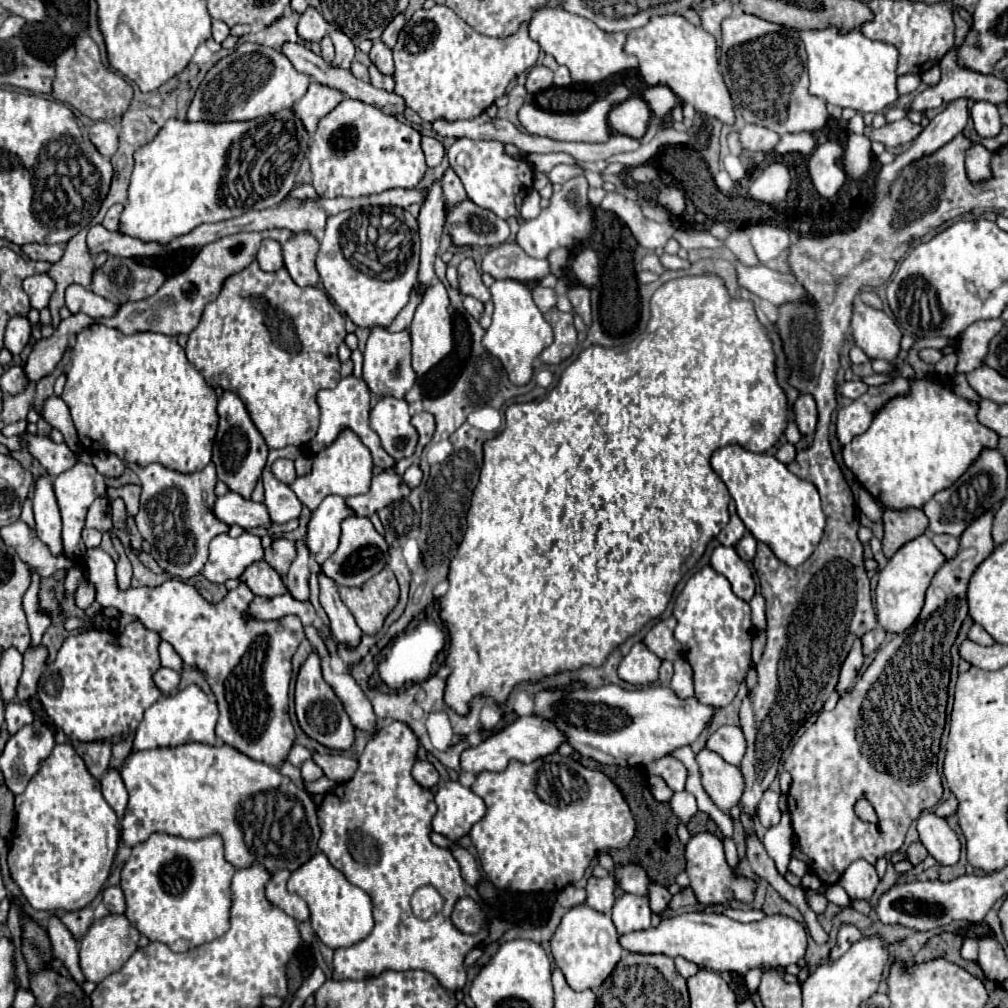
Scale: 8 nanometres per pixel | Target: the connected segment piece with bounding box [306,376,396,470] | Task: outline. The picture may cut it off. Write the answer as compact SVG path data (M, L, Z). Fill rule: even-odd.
M346 376L346 378L342 378L342 380L338 382L336 388L332 388L332 390L320 390L320 392L318 392L318 406L320 406L320 428L318 428L316 436L308 442L306 454L310 452L310 454L314 456L318 450L326 448L326 446L334 440L334 436L340 432L340 428L346 428L346 426L348 426L350 430L354 430L354 432L360 436L360 440L364 442L364 446L372 452L372 458L374 458L374 464L376 464L376 466L380 466L380 468L384 468L384 470L392 470L392 468L396 466L396 460L380 446L378 434L376 434L374 430L370 430L370 426L368 426L370 388L368 388L368 384L364 382L364 378Z

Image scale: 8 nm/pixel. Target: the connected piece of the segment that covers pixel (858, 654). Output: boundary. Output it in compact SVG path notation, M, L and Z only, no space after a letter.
M858 638L858 640L852 644L850 654L846 656L846 660L844 660L844 664L842 664L840 680L838 680L838 686L836 686L836 690L838 690L840 694L844 694L844 692L852 686L852 682L856 680L858 670L860 670L862 664L864 664L864 654L862 654L862 642L860 642L860 638Z

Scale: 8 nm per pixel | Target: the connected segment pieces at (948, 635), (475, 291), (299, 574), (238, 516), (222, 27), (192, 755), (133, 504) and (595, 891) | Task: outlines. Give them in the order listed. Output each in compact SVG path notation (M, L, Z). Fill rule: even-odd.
M988 510L984 512L982 516L978 516L960 536L960 550L954 558L946 560L944 566L936 572L936 576L932 578L932 584L926 592L926 604L918 616L918 620L914 622L914 626L910 626L906 632L902 634L896 634L894 640L890 644L886 644L884 648L878 650L874 662L870 664L870 668L862 674L862 678L856 682L856 686L852 690L848 690L836 704L834 710L830 712L820 712L818 714L818 720L806 728L806 732L798 738L798 742L794 744L790 756L786 758L784 762L784 770L790 772L792 776L792 784L790 784L790 792L788 792L788 810L790 810L790 816L792 816L792 828L794 828L794 834L798 838L798 846L800 850L810 858L810 872L816 874L820 878L820 882L830 888L832 884L836 884L840 880L840 876L844 874L844 870L858 858L864 858L868 860L870 864L876 864L878 858L882 856L888 856L892 852L898 852L904 844L904 838L906 838L906 830L910 826L912 820L916 820L924 810L934 810L936 804L940 802L942 798L942 782L940 782L940 776L936 772L936 754L938 754L938 748L940 748L940 736L942 736L942 730L944 730L944 720L946 720L946 700L948 700L948 694L946 694L946 688L948 688L948 680L950 680L950 646L968 614L968 604L966 604L966 586L968 586L968 580L972 576L972 572L976 570L976 566L990 556L990 552L994 550L994 542L992 542L992 522L994 522L994 512ZM860 796L866 796L870 800L870 804L874 806L876 814L878 814L878 822L876 824L870 824L870 822L862 822L856 814L854 814L854 802L860 798Z
M466 258L458 266L458 280L460 280L460 292L466 296L474 296L480 302L490 300L490 290L484 286L480 270L476 268L472 258Z
M296 540L296 552L298 556L290 566L286 586L296 600L306 600L308 598L308 576L310 576L310 568L308 568L310 550L304 540Z
M228 492L216 500L214 514L226 524L238 524L244 530L272 526L272 518L268 514L266 504L244 500L240 494L234 492Z
M212 20L212 38L216 42L224 42L228 34L230 34L230 26L228 24L224 24L222 20Z
M192 742L176 748L140 750L126 758L120 774L130 796L122 818L122 842L130 848L146 842L154 832L166 832L192 840L204 838L206 832L218 832L224 838L226 860L232 866L246 868L258 862L270 874L278 870L294 872L320 852L318 840L322 830L314 798L270 764L256 762L234 746L206 746Z
M122 484L116 488L108 488L110 498L122 498L126 504L128 516L134 516L138 510L138 498L140 498L140 486L138 484Z
M606 876L606 878L590 878L588 884L586 884L586 892L588 892L586 904L590 908L598 910L598 912L610 914L614 902L616 902L614 888L616 888L616 882L614 882L612 876Z

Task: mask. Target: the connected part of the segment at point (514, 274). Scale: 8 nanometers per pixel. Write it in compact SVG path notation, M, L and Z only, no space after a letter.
M504 242L484 256L482 272L492 274L496 280L542 280L550 274L550 264L528 256L516 242Z

